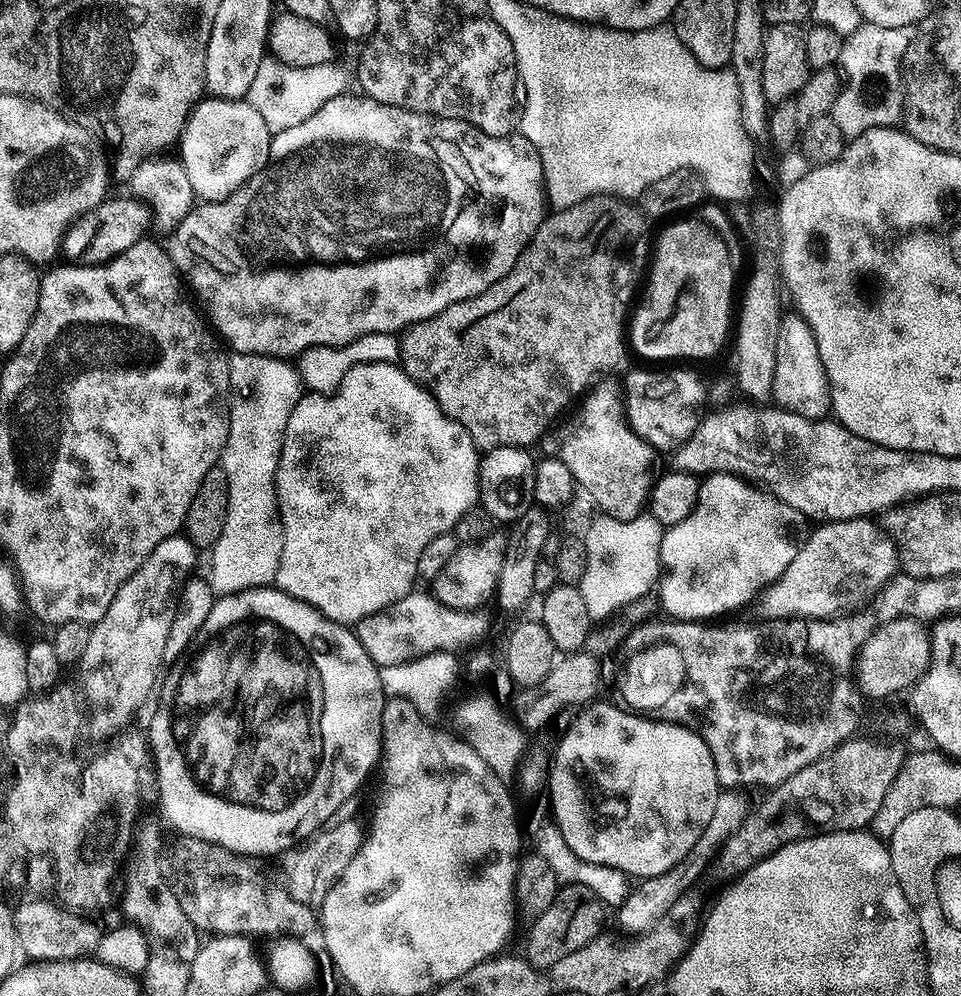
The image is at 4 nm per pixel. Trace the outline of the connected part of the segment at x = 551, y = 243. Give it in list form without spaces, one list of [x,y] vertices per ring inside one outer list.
[[[591,196],[582,202],[578,202],[569,208],[562,208],[545,215],[543,222],[538,226],[534,238],[522,250],[518,262],[503,276],[490,290],[482,290],[474,298],[466,298],[454,302],[454,306],[446,306],[434,318],[426,318],[417,324],[411,324],[403,329],[400,341],[400,359],[398,361],[404,373],[415,384],[422,384],[432,397],[438,402],[440,409],[450,417],[457,420],[470,434],[470,438],[476,443],[477,449],[487,450],[501,448],[502,446],[514,446],[515,448],[528,448],[532,443],[551,426],[556,420],[556,415],[571,402],[572,399],[583,397],[593,387],[594,382],[607,377],[611,368],[620,364],[624,356],[624,344],[626,348],[626,324],[620,321],[620,308],[615,300],[615,288],[612,285],[612,275],[618,257],[625,251],[626,245],[633,239],[634,234],[645,231],[646,217],[635,203],[619,196]]]

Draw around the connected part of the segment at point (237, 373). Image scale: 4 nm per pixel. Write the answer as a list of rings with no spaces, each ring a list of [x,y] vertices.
[[[232,352],[228,357],[230,370],[230,403],[228,405],[228,437],[219,467],[226,470],[226,482],[230,490],[230,502],[226,510],[226,526],[218,534],[218,542],[210,549],[212,565],[206,579],[217,597],[234,596],[251,588],[266,588],[276,583],[278,562],[282,562],[284,531],[280,521],[280,508],[276,505],[276,471],[282,450],[282,438],[286,434],[286,422],[298,406],[302,395],[300,373],[287,359],[274,356],[255,356]]]

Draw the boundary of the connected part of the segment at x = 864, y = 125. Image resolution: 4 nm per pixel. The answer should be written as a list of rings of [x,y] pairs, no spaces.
[[[864,22],[845,39],[840,64],[846,79],[830,113],[844,137],[861,136],[871,128],[890,128],[901,123],[904,115],[902,65],[913,35],[913,26],[878,26]]]

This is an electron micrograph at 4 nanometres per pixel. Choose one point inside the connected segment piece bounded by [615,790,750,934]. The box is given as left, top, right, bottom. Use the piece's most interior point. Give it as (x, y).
(652, 900)

